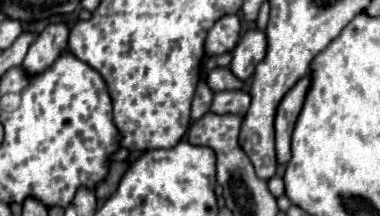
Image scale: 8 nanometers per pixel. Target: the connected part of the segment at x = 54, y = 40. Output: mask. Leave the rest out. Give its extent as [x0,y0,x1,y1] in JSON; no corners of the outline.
[22,22,70,76]

